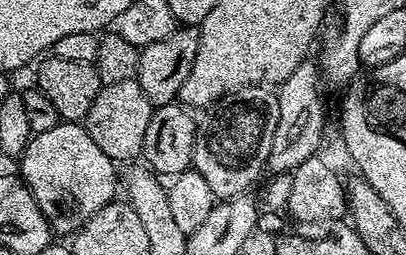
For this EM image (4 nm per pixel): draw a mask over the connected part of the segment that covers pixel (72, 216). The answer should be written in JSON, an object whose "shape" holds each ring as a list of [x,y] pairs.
{"shape":[[[63,120],[52,131],[44,131],[31,136],[27,147],[20,156],[22,169],[20,176],[26,182],[26,186],[32,191],[40,211],[44,211],[44,219],[48,219],[51,230],[55,234],[73,234],[84,222],[91,217],[100,207],[109,205],[115,200],[117,191],[120,189],[120,173],[116,170],[116,163],[108,155],[104,155],[96,143],[92,141],[92,136],[86,130],[85,124]]]}

